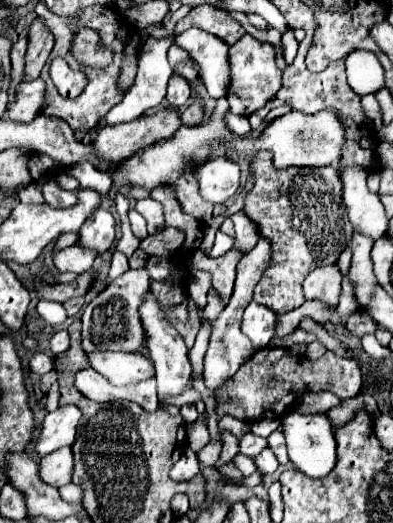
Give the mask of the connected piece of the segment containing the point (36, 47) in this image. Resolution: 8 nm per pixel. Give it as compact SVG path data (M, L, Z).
M36 17L28 31L28 53L26 53L26 81L40 77L40 71L54 47L54 35L44 25L44 19Z

